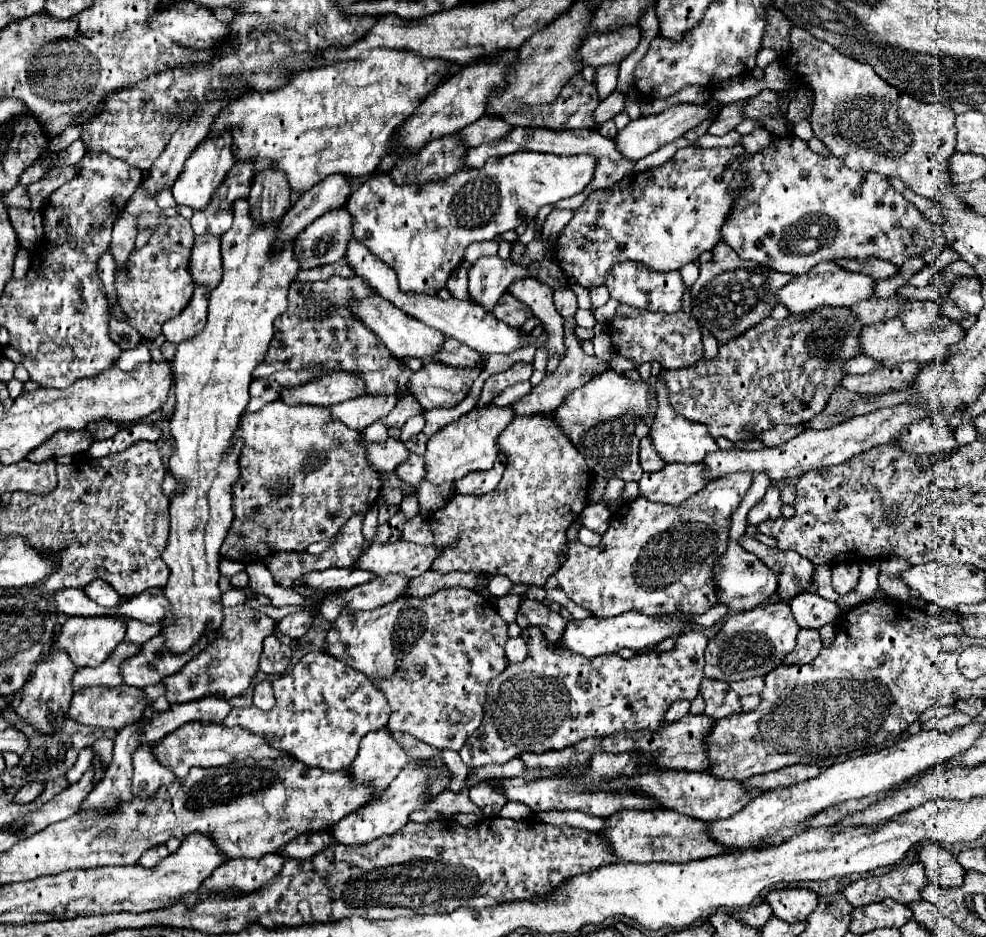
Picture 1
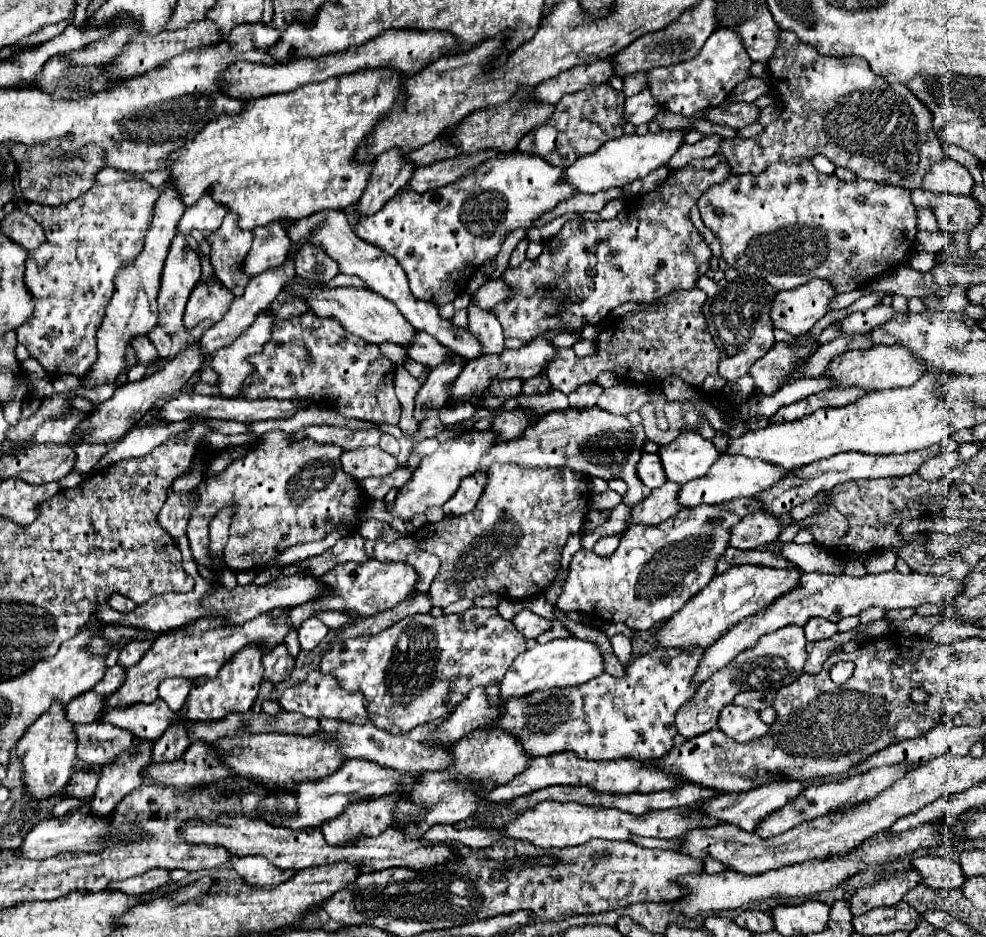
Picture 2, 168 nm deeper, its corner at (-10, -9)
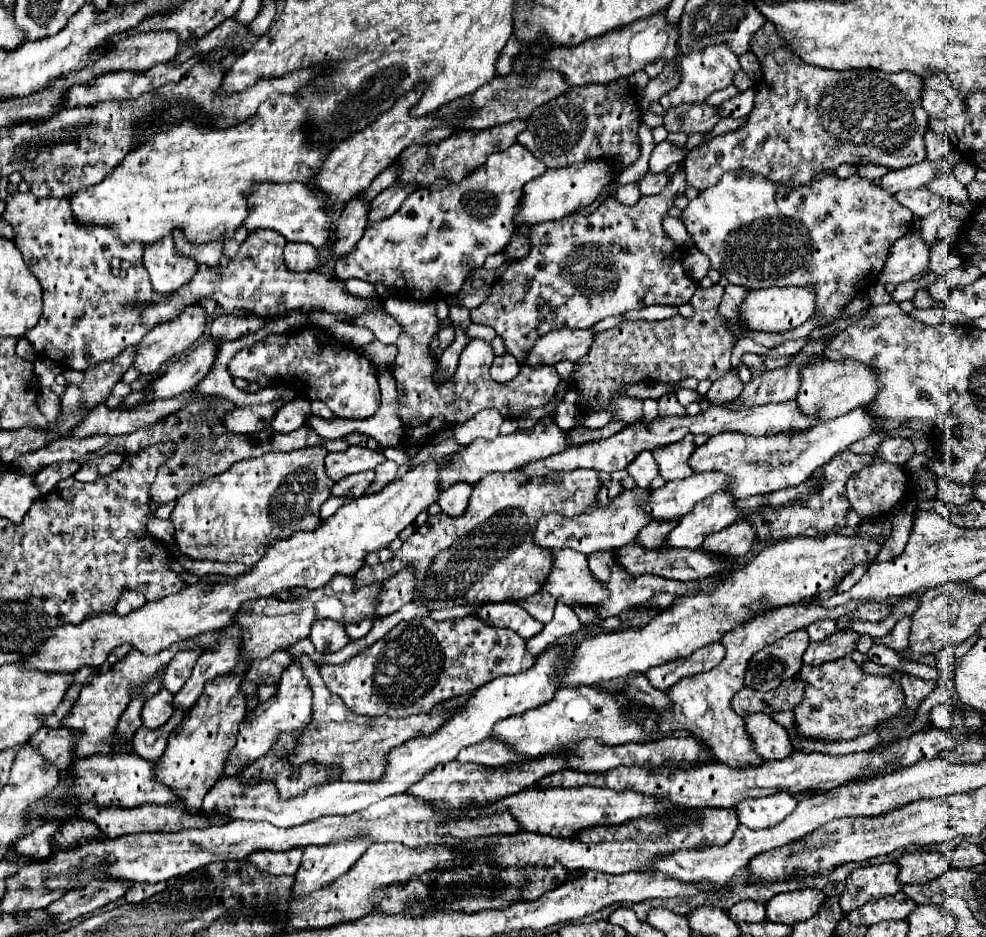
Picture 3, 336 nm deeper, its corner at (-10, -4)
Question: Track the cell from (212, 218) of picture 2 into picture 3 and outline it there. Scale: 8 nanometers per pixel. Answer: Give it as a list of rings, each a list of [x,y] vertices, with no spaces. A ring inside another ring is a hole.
[[[182,233],[172,235],[176,239],[176,251],[182,253],[184,257],[190,257],[198,263],[204,265],[218,265],[220,257],[222,257],[222,249],[224,249],[224,239],[220,237],[218,241],[210,241],[210,245],[190,245],[190,241],[186,241],[186,237],[182,237]]]

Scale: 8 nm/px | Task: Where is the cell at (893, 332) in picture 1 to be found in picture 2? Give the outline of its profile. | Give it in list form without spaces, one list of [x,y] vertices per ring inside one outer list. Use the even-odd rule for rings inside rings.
[[[874,346],[868,350],[854,350],[834,358],[828,368],[824,370],[826,378],[834,380],[834,388],[862,388],[862,390],[886,390],[886,388],[900,388],[912,386],[922,376],[918,370],[918,362],[902,350],[902,346]]]

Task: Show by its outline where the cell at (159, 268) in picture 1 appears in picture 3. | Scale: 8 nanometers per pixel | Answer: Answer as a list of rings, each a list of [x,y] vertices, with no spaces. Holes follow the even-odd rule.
[[[172,235],[156,241],[154,245],[146,245],[144,267],[150,275],[154,291],[164,297],[176,293],[198,271],[198,263],[194,263],[194,259],[186,259],[176,253]]]

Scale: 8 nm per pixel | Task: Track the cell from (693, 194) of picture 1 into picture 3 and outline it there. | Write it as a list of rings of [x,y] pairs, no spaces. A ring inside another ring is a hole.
[[[678,167],[660,193],[640,197],[636,205],[620,205],[614,197],[608,197],[590,215],[570,215],[562,221],[534,225],[528,233],[532,243],[530,255],[510,263],[492,285],[490,297],[482,305],[470,309],[470,319],[492,327],[504,339],[506,351],[522,361],[534,341],[552,329],[588,329],[604,317],[622,315],[628,309],[688,303],[698,285],[690,275],[682,275],[682,249],[662,227],[662,219],[668,215],[668,209],[674,207],[674,199],[684,195],[688,187],[686,173]]]

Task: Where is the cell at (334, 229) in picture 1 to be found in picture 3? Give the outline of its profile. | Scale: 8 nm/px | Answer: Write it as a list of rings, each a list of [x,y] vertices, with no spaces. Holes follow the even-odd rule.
[[[288,243],[284,259],[292,271],[314,271],[320,267],[320,253],[310,243]]]

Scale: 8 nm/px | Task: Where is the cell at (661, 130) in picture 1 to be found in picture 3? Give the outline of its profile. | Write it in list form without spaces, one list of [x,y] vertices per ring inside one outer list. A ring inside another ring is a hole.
[[[606,157],[602,161],[582,161],[582,165],[570,165],[566,169],[548,169],[534,181],[526,185],[526,193],[522,199],[522,209],[516,217],[516,223],[542,223],[542,221],[556,221],[566,215],[570,215],[576,207],[594,203],[602,189],[612,183],[614,177],[610,177],[614,169],[610,169],[610,161]]]

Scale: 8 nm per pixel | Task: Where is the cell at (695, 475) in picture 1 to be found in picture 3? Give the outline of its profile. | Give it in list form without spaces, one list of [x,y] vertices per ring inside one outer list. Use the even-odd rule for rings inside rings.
[[[640,487],[622,491],[608,509],[596,509],[592,515],[578,515],[574,519],[566,519],[560,513],[548,513],[538,521],[538,527],[534,531],[534,541],[540,547],[552,549],[552,551],[570,547],[584,555],[598,551],[598,549],[612,549],[612,547],[628,545],[636,539],[638,531],[652,521],[650,513],[646,513],[642,509],[642,505],[638,505],[638,501],[646,501],[646,493],[650,493],[650,491],[640,489]]]

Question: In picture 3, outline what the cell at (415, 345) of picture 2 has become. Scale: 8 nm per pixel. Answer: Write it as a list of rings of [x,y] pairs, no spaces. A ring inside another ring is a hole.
[[[378,309],[376,313],[366,313],[364,317],[352,319],[350,323],[368,327],[376,335],[376,339],[382,343],[396,343],[398,337],[402,335],[402,325],[382,309]]]

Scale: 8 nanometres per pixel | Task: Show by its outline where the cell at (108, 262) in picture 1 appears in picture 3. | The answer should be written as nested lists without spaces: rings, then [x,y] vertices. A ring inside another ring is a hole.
[[[190,305],[190,309],[186,309],[186,313],[182,313],[182,317],[178,317],[178,321],[170,321],[170,325],[158,325],[158,329],[152,329],[138,343],[138,351],[136,351],[136,357],[134,357],[134,367],[138,371],[142,371],[144,375],[156,373],[160,369],[160,365],[166,363],[170,357],[180,355],[180,353],[188,351],[190,347],[194,347],[194,343],[198,343],[204,337],[206,325],[208,325],[206,309],[202,305]]]

